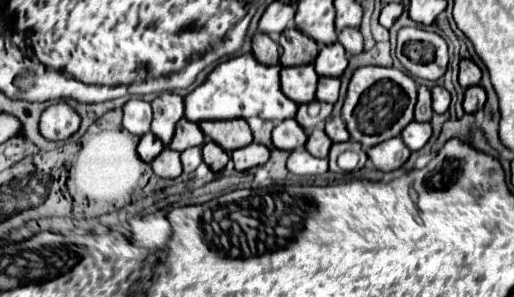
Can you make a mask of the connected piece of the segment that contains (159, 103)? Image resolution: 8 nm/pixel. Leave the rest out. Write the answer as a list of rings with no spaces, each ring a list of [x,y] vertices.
[[[163,92],[151,102],[151,106],[153,106],[151,132],[167,146],[173,138],[175,124],[183,116],[183,98],[173,92]]]

